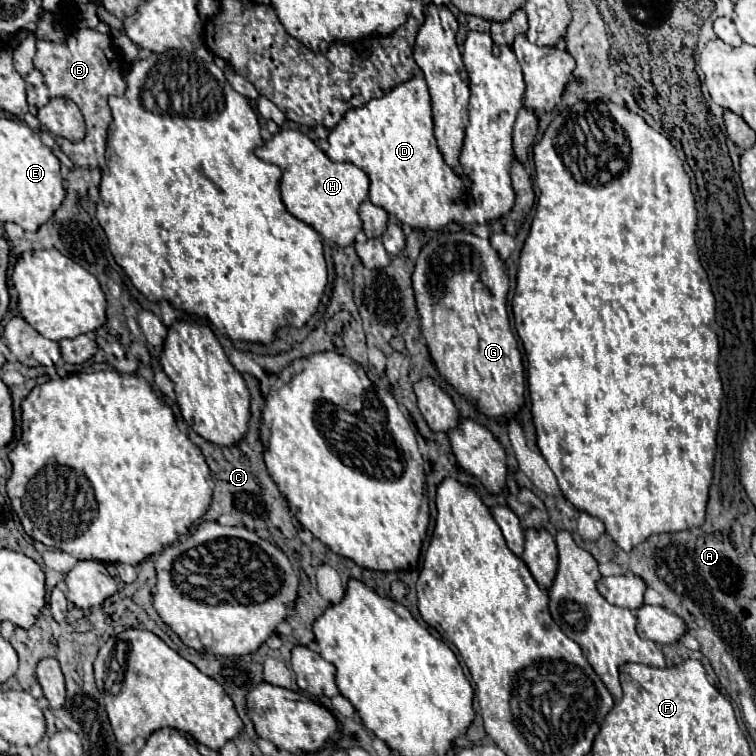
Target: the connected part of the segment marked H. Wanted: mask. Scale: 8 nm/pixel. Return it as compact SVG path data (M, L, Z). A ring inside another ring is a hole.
M292 129L276 133L254 153L258 159L282 169L280 195L288 213L340 247L348 247L356 241L356 235L362 231L358 207L368 197L368 175L360 167L354 163L332 163L312 139Z

